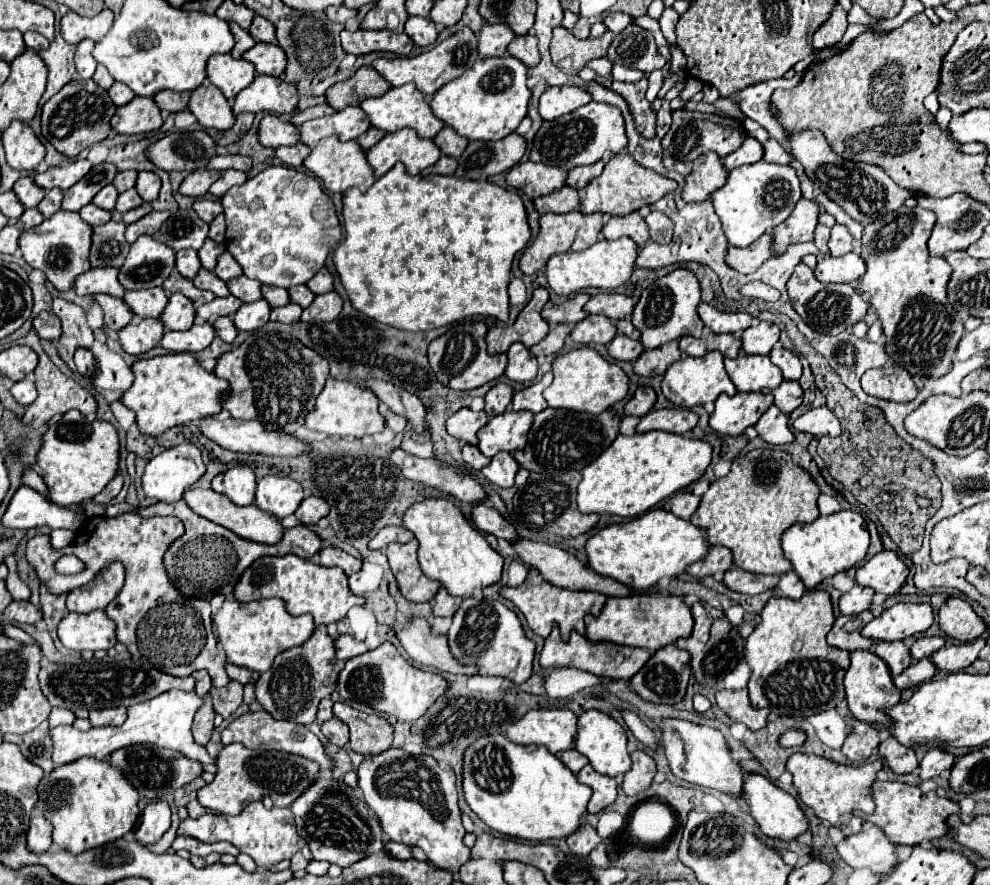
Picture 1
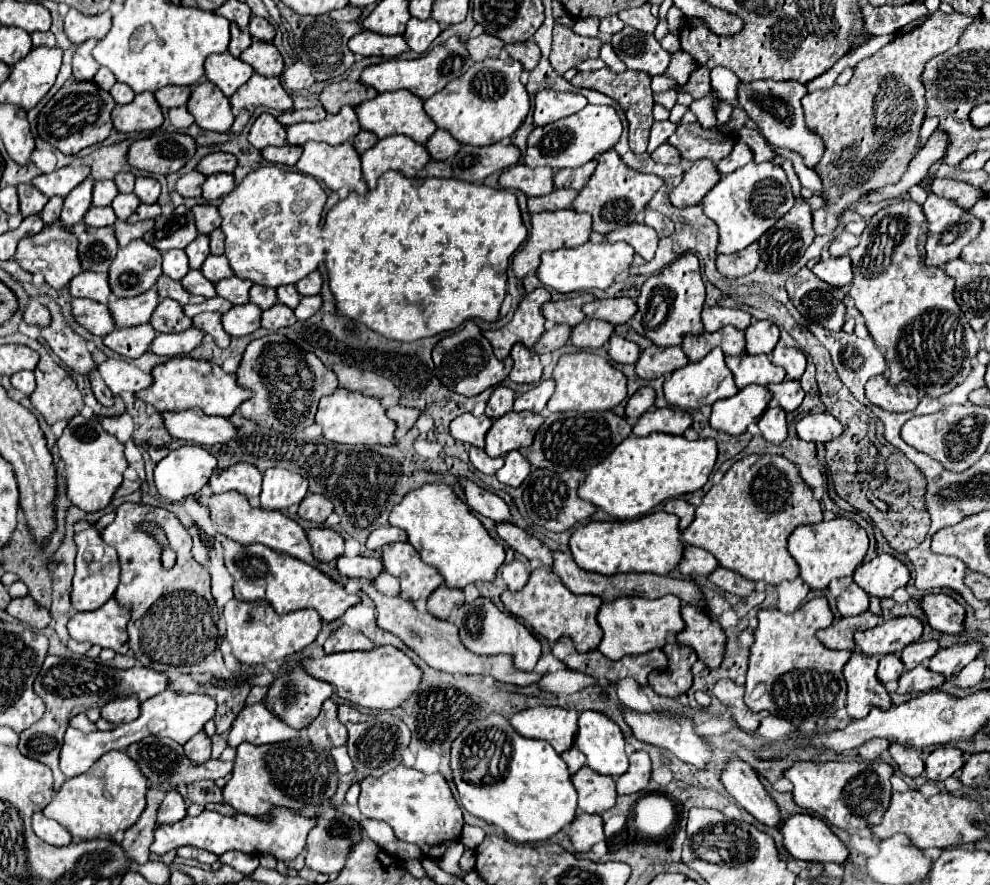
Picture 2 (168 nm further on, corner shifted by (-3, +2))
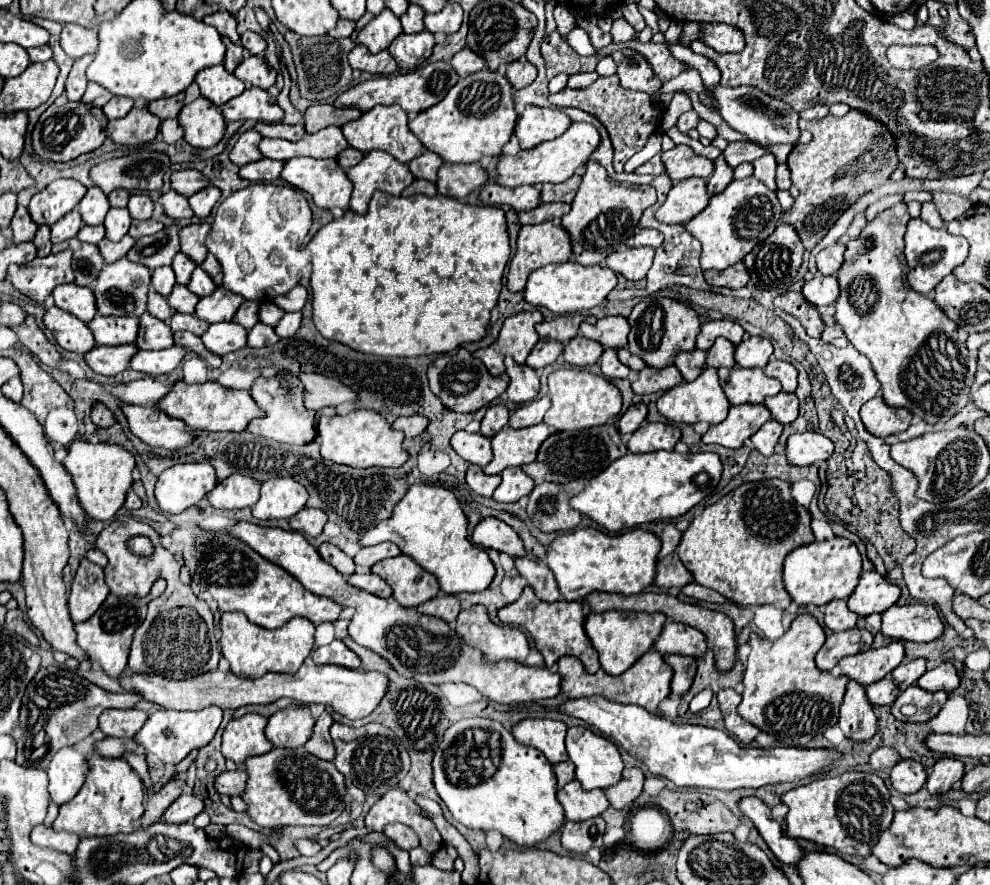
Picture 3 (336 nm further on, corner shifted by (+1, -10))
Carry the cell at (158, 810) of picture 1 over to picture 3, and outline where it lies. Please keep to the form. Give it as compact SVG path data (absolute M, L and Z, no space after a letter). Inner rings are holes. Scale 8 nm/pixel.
M181 794L163 814L169 824L191 822L199 812L203 812L203 798L195 794Z

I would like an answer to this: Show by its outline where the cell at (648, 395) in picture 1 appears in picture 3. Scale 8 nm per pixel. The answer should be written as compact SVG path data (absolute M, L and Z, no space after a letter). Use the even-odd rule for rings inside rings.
M633 404L633 406L629 406L627 412L619 420L619 432L621 434L635 432L643 424L645 416L647 416L647 406L645 404Z

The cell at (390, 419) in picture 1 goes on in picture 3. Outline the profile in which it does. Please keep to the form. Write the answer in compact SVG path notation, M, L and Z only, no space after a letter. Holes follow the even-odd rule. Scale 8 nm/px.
M409 416L409 418L397 418L393 422L393 428L395 430L401 430L407 438L413 438L413 436L419 436L421 432L425 432L429 420L425 416Z

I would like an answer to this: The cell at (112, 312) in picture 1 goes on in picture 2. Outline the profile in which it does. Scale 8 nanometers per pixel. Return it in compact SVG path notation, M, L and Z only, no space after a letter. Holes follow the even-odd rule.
M75 298L71 302L73 314L79 324L83 324L89 332L97 336L107 336L115 330L115 320L111 320L111 312L107 312L107 304L99 304L87 298Z

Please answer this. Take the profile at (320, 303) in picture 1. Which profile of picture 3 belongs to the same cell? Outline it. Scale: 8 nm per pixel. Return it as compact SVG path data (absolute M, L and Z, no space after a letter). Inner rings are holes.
M291 312L291 314L285 314L279 320L279 324L275 326L275 332L281 338L289 338L289 336L293 336L297 332L299 324L301 324L301 312Z

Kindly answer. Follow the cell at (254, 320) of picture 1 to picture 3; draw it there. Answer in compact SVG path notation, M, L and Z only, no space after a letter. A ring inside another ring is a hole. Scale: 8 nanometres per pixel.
M235 322L211 324L207 332L201 336L207 350L215 352L217 356L235 352L247 344L247 330Z

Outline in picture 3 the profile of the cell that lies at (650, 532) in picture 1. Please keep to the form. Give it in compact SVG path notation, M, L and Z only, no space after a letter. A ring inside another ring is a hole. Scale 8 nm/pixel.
M575 528L571 532L559 534L547 546L547 566L555 574L559 592L567 602L581 602L591 592L609 594L639 594L651 586L655 578L659 540L641 528L629 530L625 534L603 534L595 528Z

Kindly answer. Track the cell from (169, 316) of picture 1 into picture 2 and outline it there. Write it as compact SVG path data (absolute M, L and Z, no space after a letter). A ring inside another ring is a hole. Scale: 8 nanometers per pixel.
M161 300L157 310L151 316L151 326L157 332L183 332L191 328L191 318L185 316L183 306L177 304L177 300Z

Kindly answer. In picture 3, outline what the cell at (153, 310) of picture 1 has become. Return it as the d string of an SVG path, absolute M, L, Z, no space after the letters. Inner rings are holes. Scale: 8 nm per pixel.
M97 314L91 322L87 322L89 330L93 332L95 344L105 346L121 346L121 344L133 344L137 330L139 330L139 318L115 318L115 316L101 316Z

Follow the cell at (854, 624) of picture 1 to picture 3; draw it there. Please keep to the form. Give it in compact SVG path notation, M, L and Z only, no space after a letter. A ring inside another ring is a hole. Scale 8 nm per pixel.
M861 628L829 634L823 648L817 652L817 658L815 658L817 668L821 672L831 672L841 658L869 650L871 642L873 642L873 636Z

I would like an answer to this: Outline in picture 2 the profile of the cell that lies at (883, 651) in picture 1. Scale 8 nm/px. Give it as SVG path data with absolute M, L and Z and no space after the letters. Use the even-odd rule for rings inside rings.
M897 654L891 656L881 656L879 658L879 668L877 668L877 678L885 684L889 680L897 680L903 674L905 666Z

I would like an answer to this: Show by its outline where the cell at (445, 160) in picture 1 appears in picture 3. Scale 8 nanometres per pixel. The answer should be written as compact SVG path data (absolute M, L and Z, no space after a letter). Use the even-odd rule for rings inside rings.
M413 180L411 188L413 188L415 194L427 194L427 196L435 196L437 194L435 184L429 182L429 180Z

